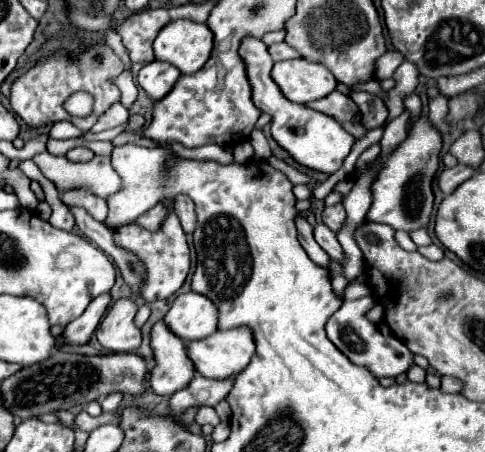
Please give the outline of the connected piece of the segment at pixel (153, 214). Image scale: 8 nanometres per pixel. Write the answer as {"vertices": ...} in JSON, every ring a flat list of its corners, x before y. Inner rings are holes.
{"vertices":[[158,202,154,208,150,208,146,214,142,214,140,218,136,218,134,220,134,224,138,224,140,228,146,228,146,230,150,230,150,232,156,232,158,228,160,228,160,224,166,220,166,216,168,216,168,206,166,204,162,204,162,202]]}

